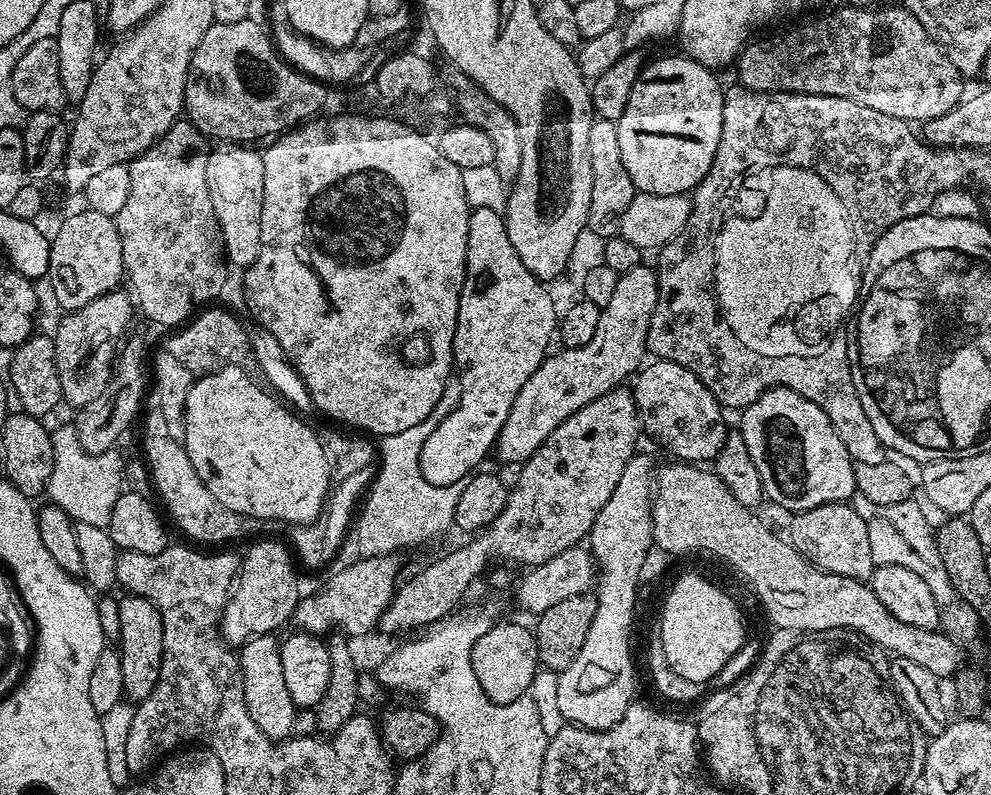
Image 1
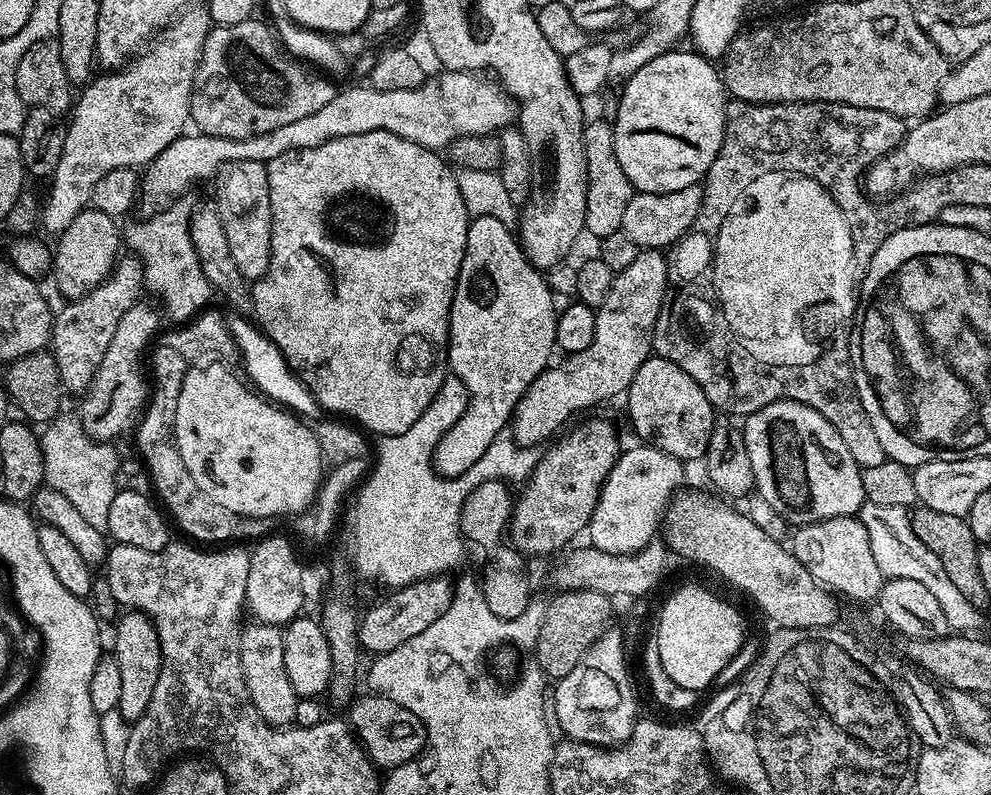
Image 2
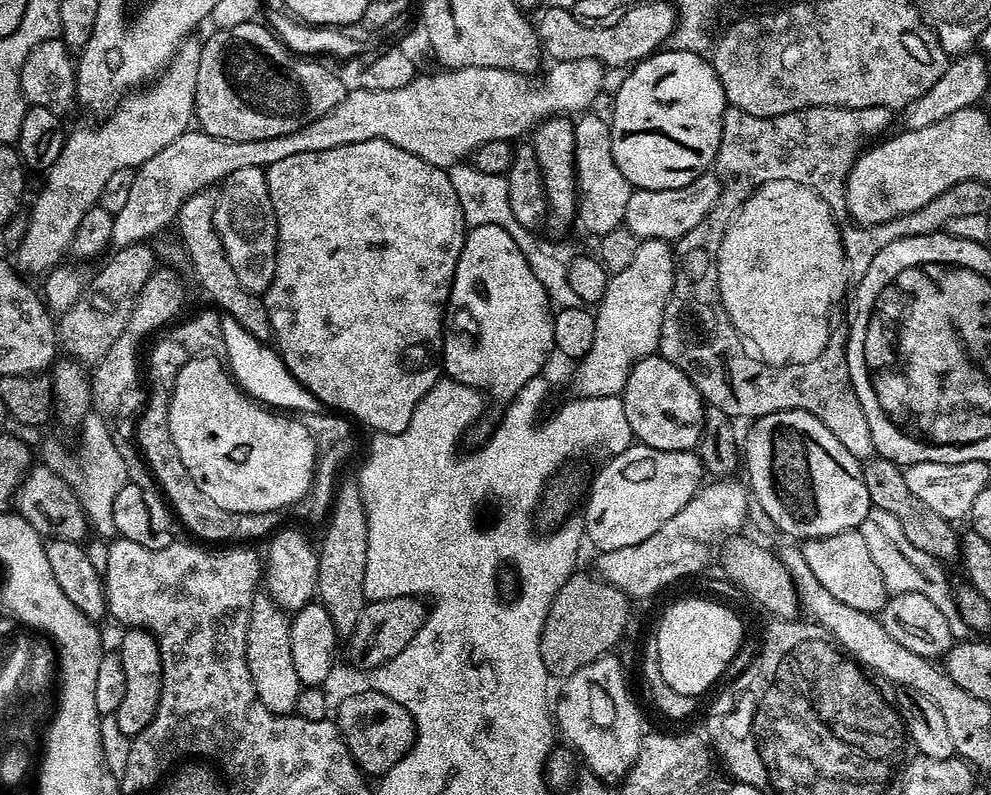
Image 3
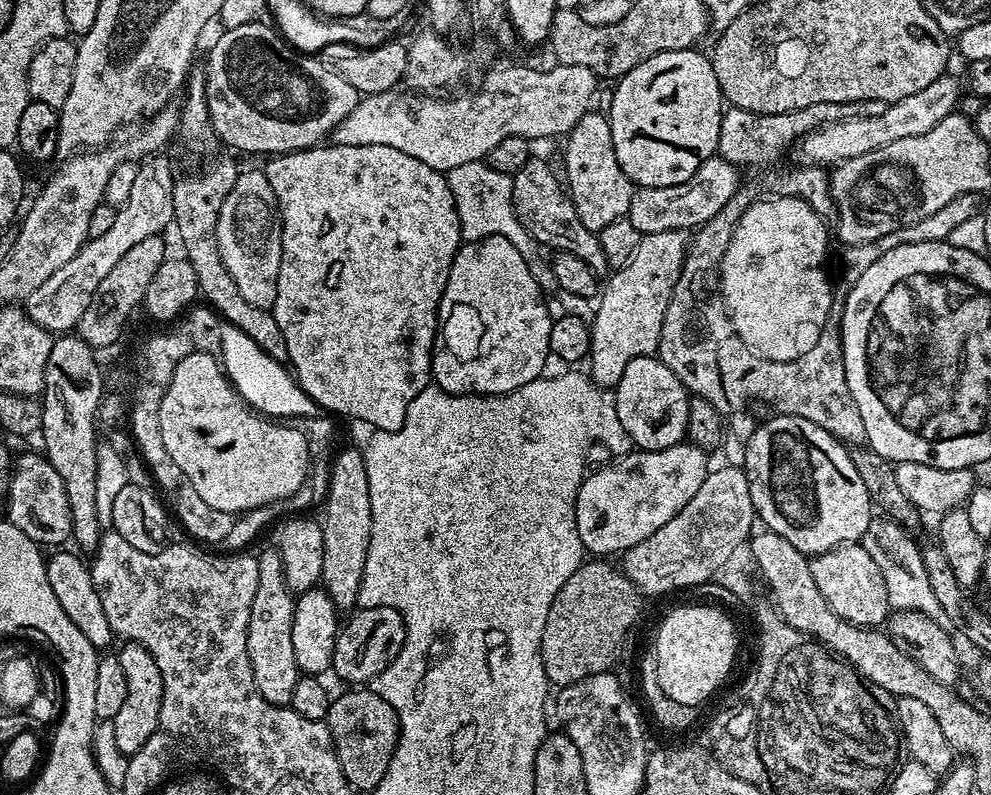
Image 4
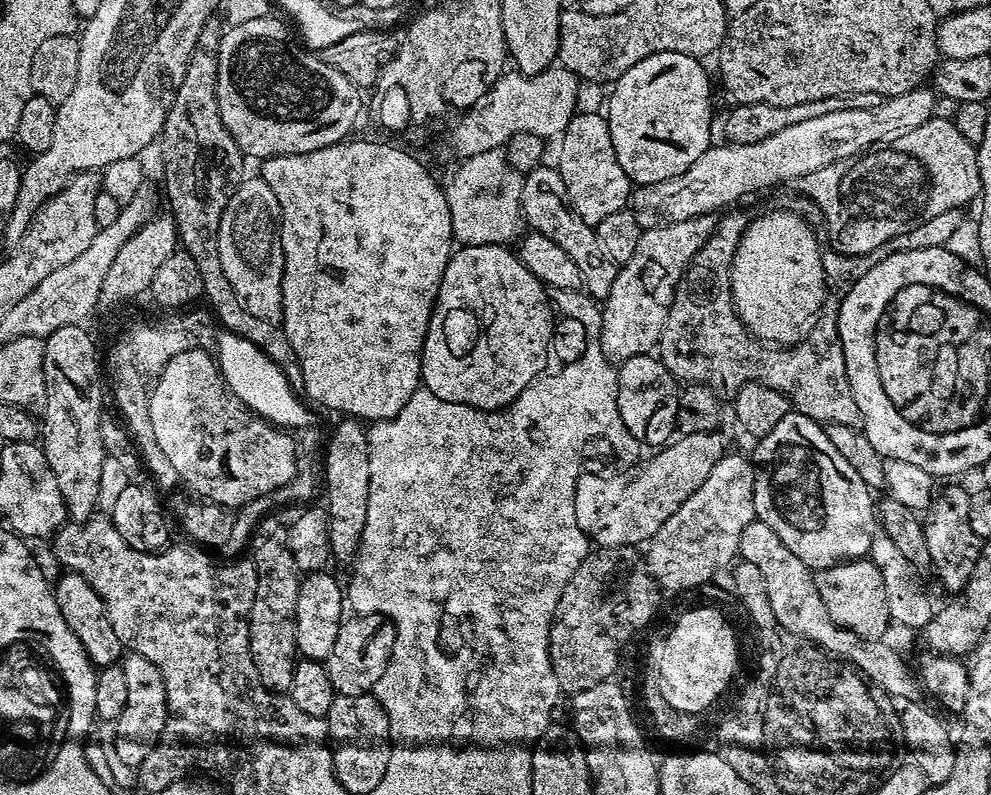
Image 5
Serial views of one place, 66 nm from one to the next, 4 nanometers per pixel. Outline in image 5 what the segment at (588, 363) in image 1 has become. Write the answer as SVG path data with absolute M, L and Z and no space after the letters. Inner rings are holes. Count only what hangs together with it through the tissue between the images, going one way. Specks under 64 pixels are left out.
M715 215L699 216L686 218L686 222L674 222L670 226L641 231L638 247L625 264L619 265L614 286L602 301L602 326L598 343L609 363L624 363L634 356L651 353L659 345L678 282L710 234L716 232L717 221Z

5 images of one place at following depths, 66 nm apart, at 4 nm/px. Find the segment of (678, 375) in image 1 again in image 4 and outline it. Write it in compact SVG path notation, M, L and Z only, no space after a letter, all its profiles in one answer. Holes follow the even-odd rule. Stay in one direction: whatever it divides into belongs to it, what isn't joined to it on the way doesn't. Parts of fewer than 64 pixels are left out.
M655 355L634 358L622 378L615 386L616 409L618 410L618 422L622 422L622 430L626 430L629 441L641 452L653 452L654 450L666 450L670 446L681 443L688 435L688 402L690 393L683 382Z

